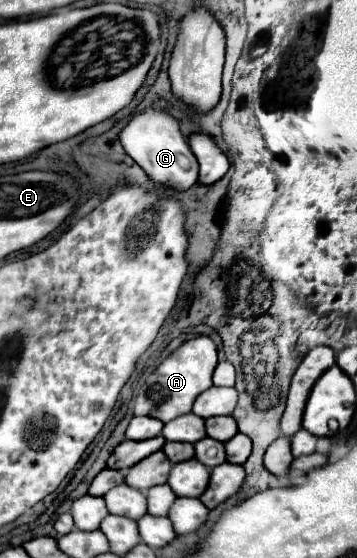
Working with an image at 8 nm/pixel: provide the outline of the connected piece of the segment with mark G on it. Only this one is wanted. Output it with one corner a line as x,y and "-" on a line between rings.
143,111
141,115
133,117
129,125
121,131
121,143
125,151
141,165
141,169
159,185
175,187
177,191
185,191
197,183
197,157
189,149
187,139
181,135
177,121
159,111

